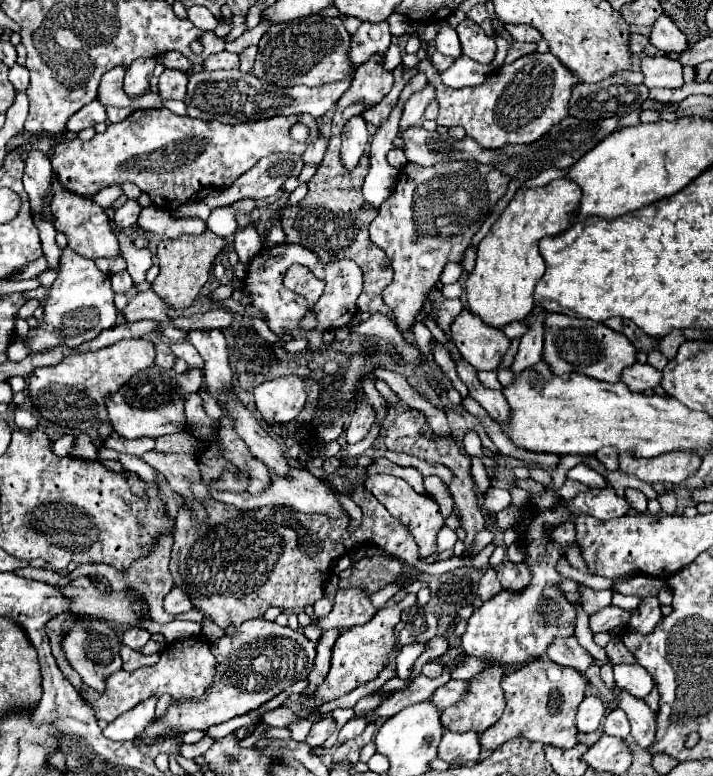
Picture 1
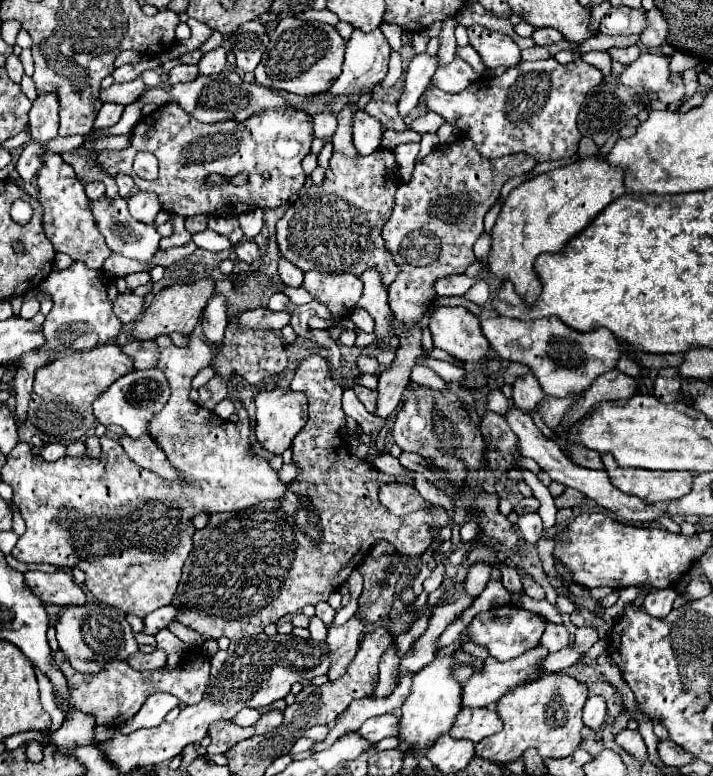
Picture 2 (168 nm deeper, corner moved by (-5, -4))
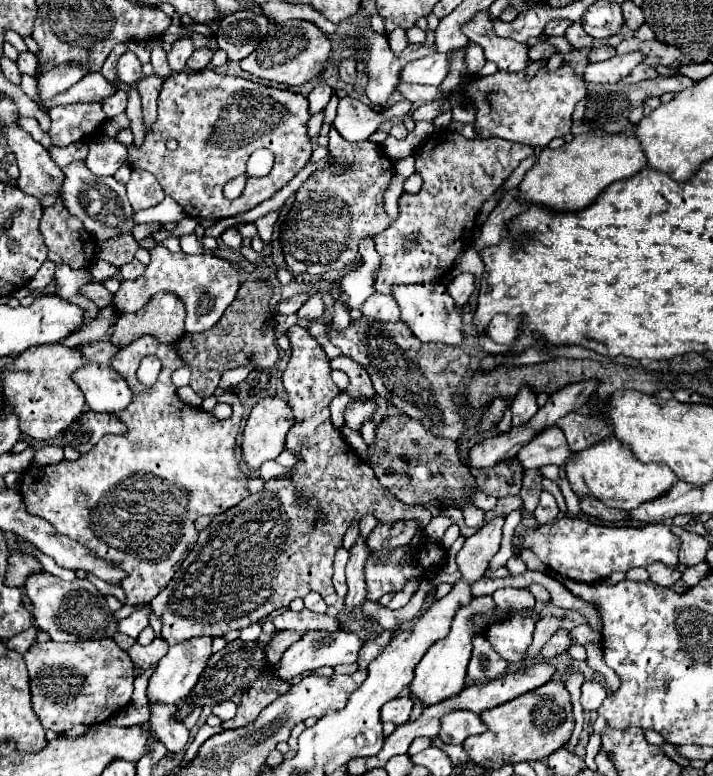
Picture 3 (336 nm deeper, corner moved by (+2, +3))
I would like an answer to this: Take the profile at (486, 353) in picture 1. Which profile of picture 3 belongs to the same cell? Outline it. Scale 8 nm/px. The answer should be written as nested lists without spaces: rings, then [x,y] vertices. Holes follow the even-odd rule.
[[[422,283],[422,285],[400,285],[392,291],[394,299],[400,305],[402,321],[410,327],[410,331],[424,343],[448,343],[462,345],[462,313],[456,307],[454,299],[448,295],[442,283]]]

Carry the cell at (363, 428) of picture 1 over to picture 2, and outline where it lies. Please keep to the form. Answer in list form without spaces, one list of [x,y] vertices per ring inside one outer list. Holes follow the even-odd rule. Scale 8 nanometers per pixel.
[[[355,386],[353,390],[355,390],[357,398],[361,400],[361,404],[363,404],[369,412],[375,412],[375,406],[377,406],[377,394],[375,394],[375,390],[369,390],[369,388],[365,388],[365,386]]]

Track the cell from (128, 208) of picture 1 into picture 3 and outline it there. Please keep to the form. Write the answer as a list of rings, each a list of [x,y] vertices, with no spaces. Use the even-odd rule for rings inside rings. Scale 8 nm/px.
[[[132,171],[126,189],[128,189],[128,201],[134,211],[154,207],[164,199],[164,191],[160,183],[148,171]]]

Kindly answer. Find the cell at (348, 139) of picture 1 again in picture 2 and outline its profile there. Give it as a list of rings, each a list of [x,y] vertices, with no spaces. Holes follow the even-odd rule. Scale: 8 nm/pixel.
[[[355,110],[353,114],[353,142],[359,154],[371,154],[381,146],[383,124],[375,120],[365,110]]]

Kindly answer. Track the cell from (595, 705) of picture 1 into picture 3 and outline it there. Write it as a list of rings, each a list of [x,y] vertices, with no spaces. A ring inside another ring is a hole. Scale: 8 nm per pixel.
[[[588,681],[582,685],[580,703],[582,703],[584,711],[598,711],[598,707],[606,699],[606,695],[608,695],[608,691],[604,689],[604,685],[600,681]]]

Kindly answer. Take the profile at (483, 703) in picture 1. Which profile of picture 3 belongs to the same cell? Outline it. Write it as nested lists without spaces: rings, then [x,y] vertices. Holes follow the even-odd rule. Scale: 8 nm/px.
[[[454,709],[454,711],[450,711],[442,717],[442,727],[440,727],[438,737],[444,743],[460,745],[460,743],[464,743],[466,737],[478,735],[478,733],[484,733],[484,731],[486,731],[486,725],[484,725],[484,721],[480,719],[478,713]]]

